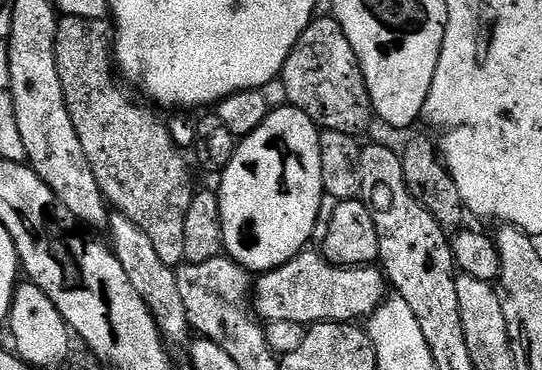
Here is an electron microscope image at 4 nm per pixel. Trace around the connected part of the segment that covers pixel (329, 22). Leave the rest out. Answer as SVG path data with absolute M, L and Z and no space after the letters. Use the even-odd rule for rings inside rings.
M333 17L313 19L307 30L299 34L299 42L295 42L279 78L287 88L288 103L303 110L307 118L317 123L318 129L360 137L361 132L368 130L369 123L374 123L359 58L355 58L355 50L351 50L343 26Z

